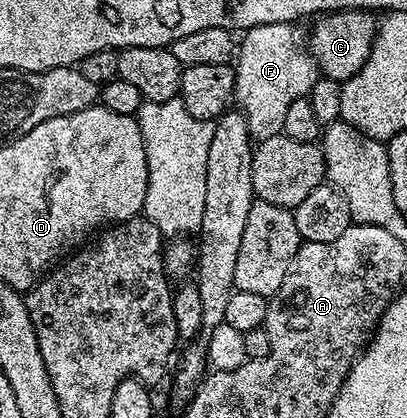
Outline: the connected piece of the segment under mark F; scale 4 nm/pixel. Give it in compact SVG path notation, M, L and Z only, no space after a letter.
M295 22L258 25L243 32L239 40L234 56L234 103L244 115L253 140L281 134L284 129L282 121L286 117L286 109L290 109L290 101L305 98L308 90L316 84L318 68L305 46L305 28L303 31L300 27L303 26Z

